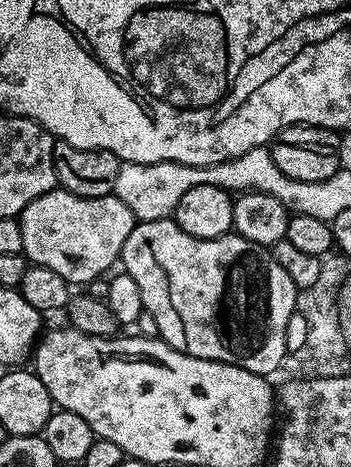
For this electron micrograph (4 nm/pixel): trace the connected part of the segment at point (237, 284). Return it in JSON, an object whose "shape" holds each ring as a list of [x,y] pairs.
{"shape":[[[174,219],[140,221],[136,224],[135,230],[129,235],[129,239],[125,239],[121,265],[126,273],[133,275],[137,288],[141,290],[144,310],[149,315],[153,315],[153,319],[157,319],[159,337],[169,347],[173,347],[182,353],[193,355],[197,359],[209,359],[210,361],[229,363],[230,365],[241,367],[245,371],[253,371],[254,373],[264,375],[272,375],[271,373],[277,372],[279,364],[283,361],[283,357],[286,358],[288,356],[285,331],[289,327],[289,319],[297,311],[295,308],[297,290],[293,279],[289,279],[289,275],[285,275],[285,270],[281,268],[281,263],[277,263],[277,259],[271,254],[268,246],[258,245],[238,235],[214,237],[213,239],[197,239],[193,235],[181,231],[181,227]]]}

